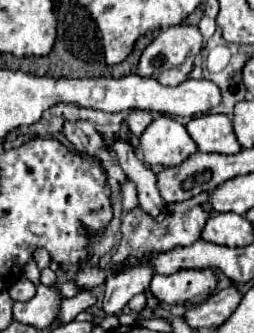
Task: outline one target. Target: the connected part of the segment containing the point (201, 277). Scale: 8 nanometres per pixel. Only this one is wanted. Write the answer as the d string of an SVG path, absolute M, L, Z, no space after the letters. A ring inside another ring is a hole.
M212 268L178 270L176 274L154 274L150 290L164 304L200 304L216 290L218 278Z

